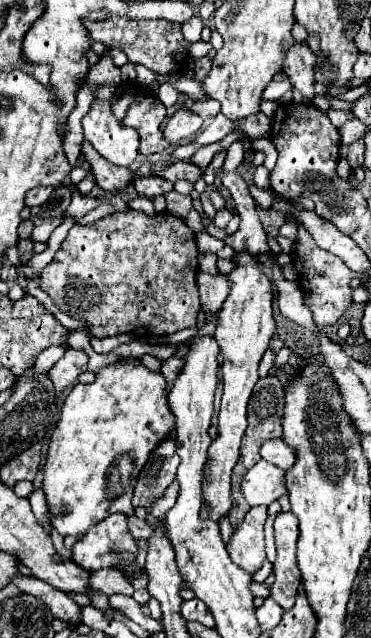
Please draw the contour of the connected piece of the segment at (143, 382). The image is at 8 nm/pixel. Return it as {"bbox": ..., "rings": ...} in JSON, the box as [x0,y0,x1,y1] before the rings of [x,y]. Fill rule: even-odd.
{"bbox":[44,359,176,535],"rings":[[[124,359],[120,363],[112,363],[102,367],[96,373],[94,383],[90,385],[74,385],[68,393],[60,421],[52,433],[48,459],[44,465],[44,493],[48,499],[48,509],[54,513],[54,527],[60,535],[84,535],[88,527],[106,519],[112,513],[132,515],[134,507],[130,503],[134,485],[142,467],[146,465],[150,453],[166,439],[170,439],[176,431],[176,417],[168,407],[166,379],[158,371],[150,371],[142,365],[140,359]],[[62,507],[68,509],[68,515],[62,515]]]}

